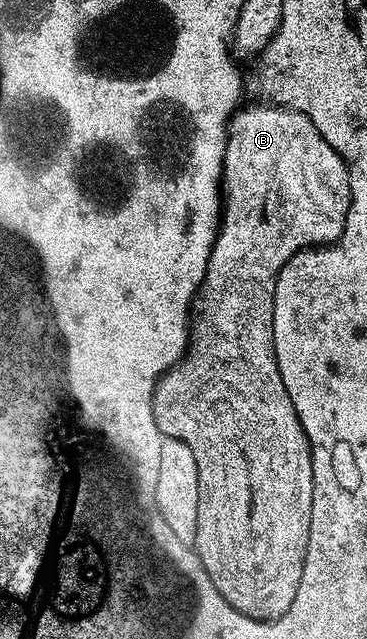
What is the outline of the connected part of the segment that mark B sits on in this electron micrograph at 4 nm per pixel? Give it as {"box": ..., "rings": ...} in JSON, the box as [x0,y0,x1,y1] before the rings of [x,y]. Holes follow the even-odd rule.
{"box":[151,103,351,623],"rings":[[[272,103],[261,104],[265,105],[253,105],[250,109],[245,109],[245,107],[238,108],[229,122],[229,136],[227,138],[227,192],[223,197],[221,224],[217,238],[213,244],[213,250],[209,256],[210,261],[207,263],[205,279],[201,283],[199,296],[195,301],[195,316],[191,321],[191,338],[187,343],[185,356],[171,370],[172,376],[175,375],[185,378],[182,381],[175,382],[173,389],[166,391],[165,397],[163,395],[164,392],[158,391],[154,393],[151,400],[151,416],[155,419],[157,432],[162,438],[175,438],[185,443],[193,441],[193,405],[229,405],[229,409],[233,409],[233,414],[237,416],[237,421],[241,421],[241,426],[245,429],[245,441],[249,441],[247,452],[249,452],[249,459],[252,460],[251,472],[254,474],[253,484],[249,488],[251,491],[249,514],[251,515],[251,520],[255,528],[263,535],[264,545],[267,546],[265,555],[268,565],[266,566],[265,573],[270,573],[270,580],[269,597],[257,597],[257,601],[237,601],[235,609],[238,616],[272,623],[285,615],[290,610],[291,604],[297,598],[299,579],[303,575],[303,567],[306,563],[307,539],[311,535],[311,503],[313,502],[313,456],[311,455],[311,447],[309,446],[307,435],[299,423],[299,415],[291,403],[291,395],[287,395],[286,385],[283,383],[283,379],[277,376],[279,363],[275,355],[275,347],[273,346],[273,300],[275,299],[275,287],[277,286],[279,271],[283,271],[285,264],[299,250],[331,245],[343,235],[345,224],[347,223],[347,215],[351,207],[351,183],[349,182],[349,169],[345,166],[344,159],[338,155],[335,147],[331,147],[331,143],[327,143],[327,139],[323,139],[323,135],[319,135],[315,121],[307,119],[307,115],[296,113],[293,109],[286,109]],[[297,225],[305,225],[305,234],[298,239],[297,246],[277,245],[280,241],[285,241],[288,237],[295,236],[297,233]]]}

